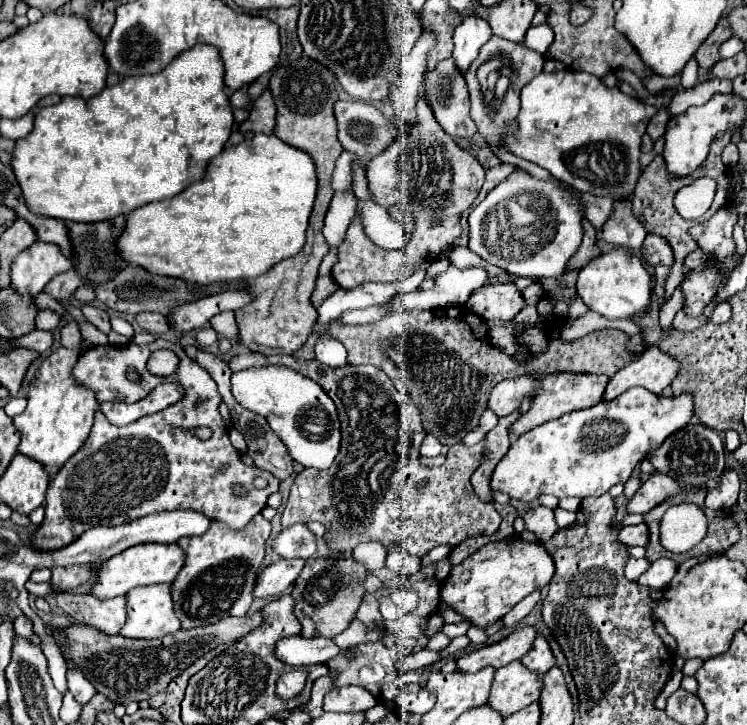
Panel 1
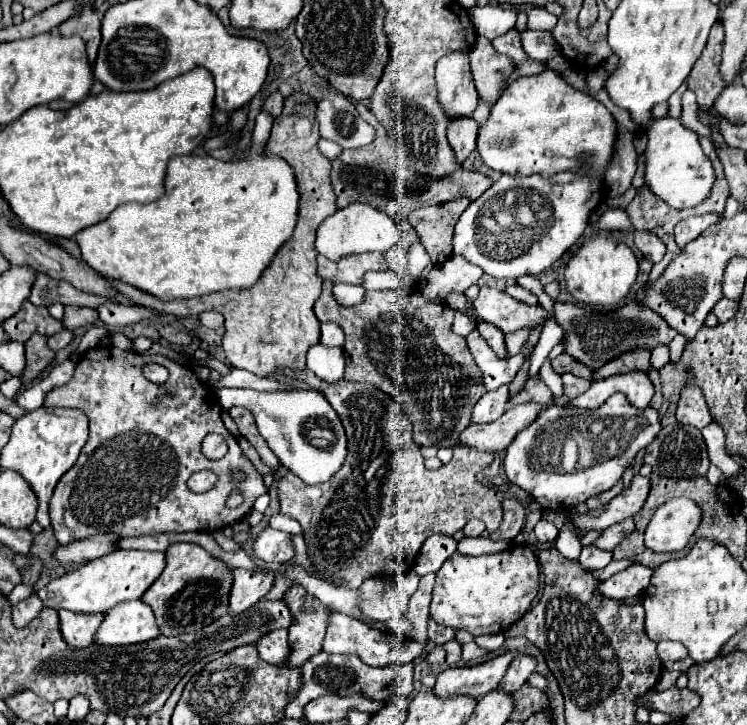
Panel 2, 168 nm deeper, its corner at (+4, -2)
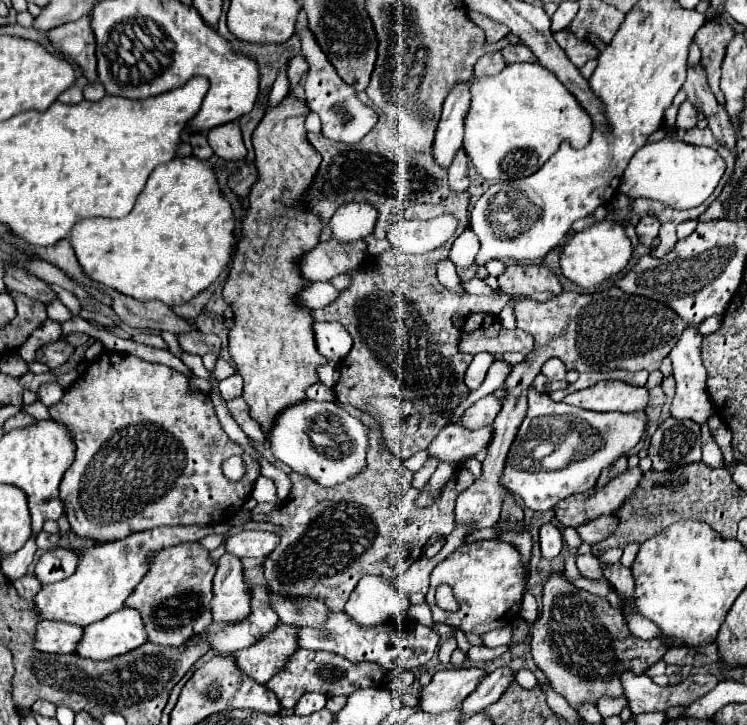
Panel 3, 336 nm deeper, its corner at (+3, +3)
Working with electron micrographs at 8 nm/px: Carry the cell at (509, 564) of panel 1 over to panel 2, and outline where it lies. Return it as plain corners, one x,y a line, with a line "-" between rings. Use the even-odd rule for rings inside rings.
510,546
504,552
496,554
482,554
482,556
464,556
454,552
442,568
436,572
432,604
430,604
430,618
436,624
450,626
454,630
466,630
472,636
484,634
498,634
506,632
516,620
522,618
530,610
532,600
538,594
538,562
536,556
528,546

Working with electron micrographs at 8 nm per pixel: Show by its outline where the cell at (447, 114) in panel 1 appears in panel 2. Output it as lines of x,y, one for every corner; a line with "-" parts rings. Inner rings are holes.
458,118
448,122
448,142
454,150
458,166
462,166
462,162
474,152
476,134
478,134
478,124
472,118

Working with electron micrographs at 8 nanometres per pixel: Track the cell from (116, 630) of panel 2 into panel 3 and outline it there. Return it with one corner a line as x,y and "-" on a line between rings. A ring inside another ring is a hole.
123,607
109,617
95,621
83,629
83,639
77,645
81,657
95,661
117,657
147,641
141,613
133,607

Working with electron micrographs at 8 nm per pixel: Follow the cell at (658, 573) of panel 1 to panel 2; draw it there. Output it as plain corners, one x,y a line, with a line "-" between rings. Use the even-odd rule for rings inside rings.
630,564
628,570
622,570
622,572
614,574
612,578
604,580
598,586
598,592
602,596
614,598
614,600
640,596
648,588
650,578
652,578
652,568
640,566
640,564

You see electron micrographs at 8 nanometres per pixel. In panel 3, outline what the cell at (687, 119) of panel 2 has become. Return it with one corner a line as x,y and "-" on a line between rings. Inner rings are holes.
683,101
679,107
679,113
677,113
677,127
691,129
695,125
697,125
697,109
689,101

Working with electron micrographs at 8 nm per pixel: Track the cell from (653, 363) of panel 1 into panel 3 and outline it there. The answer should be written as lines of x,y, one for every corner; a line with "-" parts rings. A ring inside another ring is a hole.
599,381
593,387
565,395
565,403
589,411
643,411
647,407
647,389
625,381

